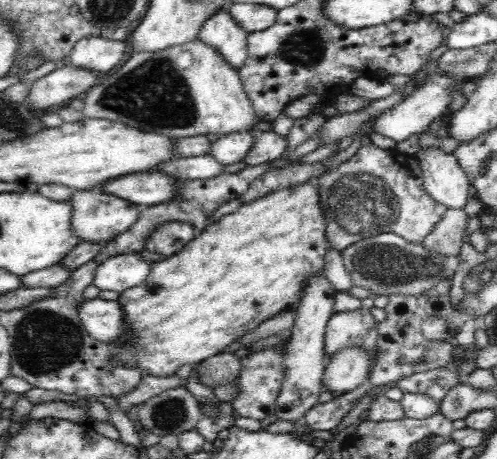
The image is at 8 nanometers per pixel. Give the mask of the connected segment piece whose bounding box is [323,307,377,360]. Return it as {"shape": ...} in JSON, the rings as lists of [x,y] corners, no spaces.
{"shape":[[[364,307],[354,312],[332,314],[324,333],[323,350],[325,350],[327,360],[340,347],[361,345],[368,330],[372,329],[376,322],[371,310]]]}

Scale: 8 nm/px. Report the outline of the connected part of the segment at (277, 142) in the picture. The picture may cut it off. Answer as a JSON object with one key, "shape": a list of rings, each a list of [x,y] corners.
{"shape":[[[256,131],[256,144],[243,158],[246,167],[269,163],[286,150],[285,137],[280,137],[274,131]]]}

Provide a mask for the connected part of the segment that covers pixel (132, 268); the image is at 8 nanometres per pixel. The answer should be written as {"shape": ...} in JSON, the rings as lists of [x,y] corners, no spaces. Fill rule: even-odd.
{"shape":[[[139,252],[112,255],[97,266],[93,284],[100,290],[122,292],[140,285],[152,272],[152,262],[144,261]]]}

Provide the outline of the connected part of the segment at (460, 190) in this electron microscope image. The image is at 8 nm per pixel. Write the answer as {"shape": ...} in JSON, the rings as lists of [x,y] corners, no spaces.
{"shape":[[[436,148],[420,150],[416,156],[418,156],[420,168],[424,172],[425,191],[429,192],[438,203],[445,204],[447,210],[463,210],[468,204],[468,194],[470,194],[469,179],[460,163],[457,162],[457,158],[454,158],[452,154],[444,154]]]}

